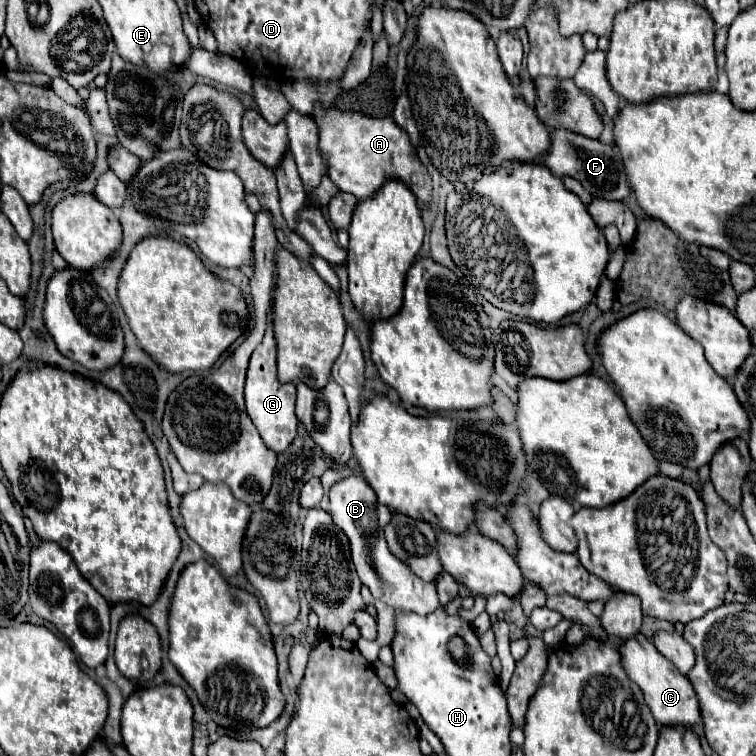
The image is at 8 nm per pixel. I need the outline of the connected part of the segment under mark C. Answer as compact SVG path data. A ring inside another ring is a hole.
M637 634L635 638L629 638L629 640L621 640L621 644L617 646L617 652L619 656L623 656L621 664L627 676L641 688L643 698L647 706L651 708L657 724L665 724L665 726L687 724L691 728L701 724L701 714L699 714L699 704L697 704L699 700L687 676L675 670L675 666L671 666L671 662L667 662L667 658L663 658L643 634Z

